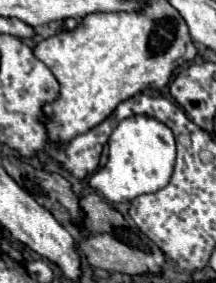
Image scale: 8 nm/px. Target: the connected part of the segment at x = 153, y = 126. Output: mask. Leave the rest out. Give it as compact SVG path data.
M130 116L122 120L118 128L112 132L108 146L108 162L104 168L98 168L92 174L90 186L98 194L102 194L110 204L130 202L140 194L158 192L170 182L170 176L174 172L176 146L172 130L168 130L168 126L164 126L162 122L150 116Z

